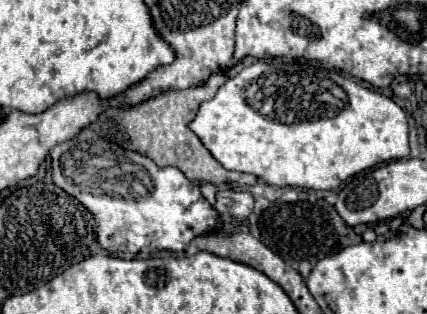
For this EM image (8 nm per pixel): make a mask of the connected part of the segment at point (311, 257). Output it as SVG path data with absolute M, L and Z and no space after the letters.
M297 200L293 204L275 202L267 210L263 210L257 222L257 232L259 240L265 246L293 264L299 264L301 260L309 260L311 264L315 264L323 256L333 256L335 252L341 252L351 244L363 242L363 238L357 236L351 226L343 224L343 218L335 212L335 206L327 204L325 200L319 200L317 204L311 204L307 200Z

